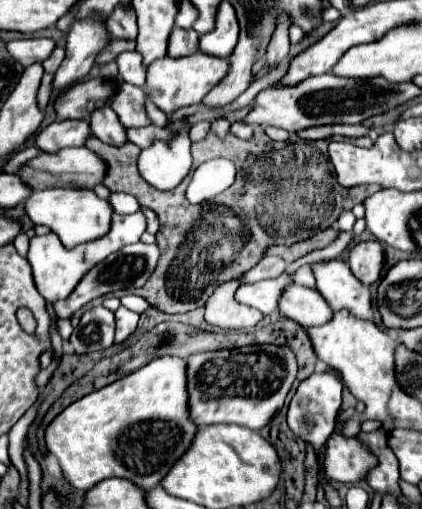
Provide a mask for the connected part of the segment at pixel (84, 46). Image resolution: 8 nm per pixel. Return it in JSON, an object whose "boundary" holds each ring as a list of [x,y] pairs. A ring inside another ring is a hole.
{"boundary":[[[91,18],[91,22],[75,20],[71,32],[67,34],[67,56],[53,78],[51,96],[67,90],[69,86],[73,86],[73,82],[83,80],[91,72],[97,52],[107,44],[109,44],[107,30],[105,26],[101,26],[99,20],[97,22],[95,18]]]}

